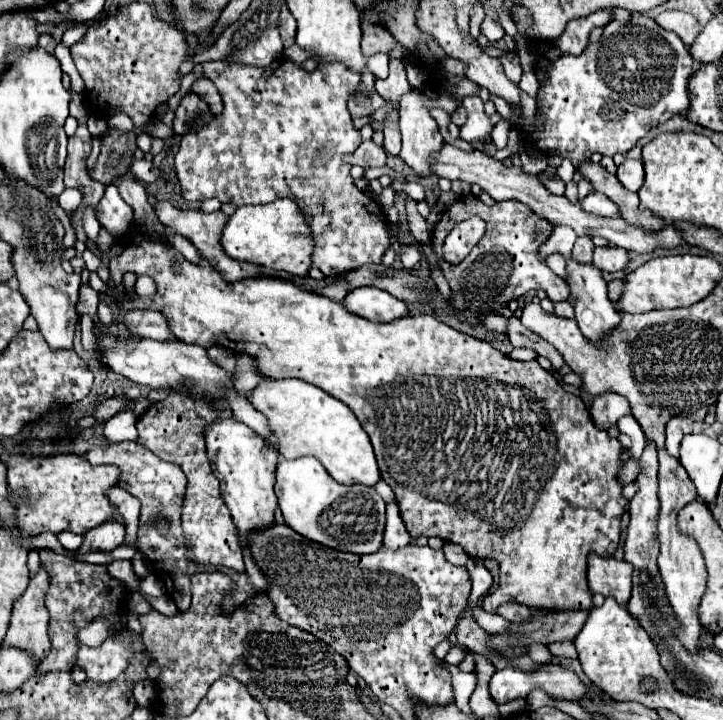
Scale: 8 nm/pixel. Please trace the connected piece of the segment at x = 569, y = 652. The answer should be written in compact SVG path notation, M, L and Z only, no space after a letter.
M562 641L562 643L552 643L550 647L550 653L556 655L556 657L570 657L570 659L576 659L576 647L572 641Z

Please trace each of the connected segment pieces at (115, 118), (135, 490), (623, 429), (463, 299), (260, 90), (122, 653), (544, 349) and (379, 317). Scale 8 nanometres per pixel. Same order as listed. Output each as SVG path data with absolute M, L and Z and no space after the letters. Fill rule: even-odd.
M119 111L107 116L106 121L109 127L117 128L123 133L130 132L134 129L132 120L126 114Z
M124 441L118 445L104 445L94 447L84 455L90 465L116 465L120 469L118 487L126 489L130 495L138 497L142 503L140 511L140 529L138 529L138 543L140 553L144 555L146 563L150 563L152 571L158 575L160 581L166 581L166 593L176 603L180 611L190 607L190 575L198 569L188 569L190 561L186 551L186 539L182 531L182 503L186 491L186 475L184 471L168 461L162 461L150 449L140 443ZM182 555L182 557L180 557Z
M632 415L622 417L616 424L620 433L630 435L632 443L634 443L634 453L640 453L642 447L644 447L644 433L639 423L634 419Z
M468 197L444 209L440 221L432 231L432 245L438 255L440 269L452 291L450 295L452 303L448 303L448 307L454 311L456 319L468 325L480 325L482 315L498 313L502 305L508 307L512 299L522 297L530 289L544 289L548 299L554 303L566 301L570 297L570 289L566 289L566 281L558 277L546 265L546 261L540 259L540 253L538 253L540 247L548 241L552 231L554 231L552 223L538 217L528 205L522 205L520 201L500 201L492 207L486 207L484 203L480 203L480 199ZM472 215L480 215L486 219L486 235L484 235L486 243L478 243L462 263L450 265L442 259L442 253L440 253L442 243L456 223Z
M278 57L276 61L272 61L268 67L246 67L246 65L226 65L226 61L208 61L208 63L202 63L202 77L210 79L216 89L220 91L222 95L222 101L224 101L224 111L220 115L216 115L206 127L202 127L200 131L194 131L194 133L186 133L180 141L180 149L174 157L174 169L178 173L178 179L180 179L180 185L182 185L182 197L186 201L204 201L204 199L210 199L210 197L218 197L222 203L234 203L234 205L258 205L258 203L270 203L278 197L290 197L298 203L298 207L304 211L304 215L308 217L308 225L312 229L312 235L314 235L314 241L316 241L316 247L314 247L314 253L312 253L312 265L318 267L324 275L328 277L336 277L340 273L346 271L346 267L360 267L360 265L366 265L366 263L380 263L382 255L386 253L386 249L390 247L390 233L388 233L388 223L384 219L384 213L380 211L380 207L374 203L372 197L368 197L364 191L360 191L356 185L354 185L354 179L350 177L350 163L344 161L344 155L352 155L358 145L362 143L362 137L360 137L360 131L352 125L352 117L348 113L348 107L346 107L346 101L348 97L356 91L356 85L360 83L360 75L346 69L344 65L318 65L312 73L310 71L304 71L302 65L296 65L292 63L290 59L286 57Z
M110 637L94 649L80 645L76 663L86 671L88 679L98 683L110 683L126 669L130 655L134 655L134 651L130 649L130 641L130 637L120 641Z
M512 317L512 319L510 319L508 339L514 347L528 347L528 349L534 349L540 357L550 359L550 363L554 365L556 371L560 371L560 367L564 365L562 355L560 355L548 341L544 341L540 335L532 333L530 329L526 329L526 327L520 323L518 317Z
M378 287L352 289L344 297L342 307L358 317L364 317L370 321L380 321L380 323L390 323L394 319L408 315L404 301L396 299L394 295L390 295Z

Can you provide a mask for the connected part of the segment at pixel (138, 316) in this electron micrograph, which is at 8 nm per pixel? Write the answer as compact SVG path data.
M144 309L124 311L122 321L124 321L126 329L134 335L150 337L150 339L158 339L158 341L174 339L174 335L168 329L164 315L158 313L158 311Z

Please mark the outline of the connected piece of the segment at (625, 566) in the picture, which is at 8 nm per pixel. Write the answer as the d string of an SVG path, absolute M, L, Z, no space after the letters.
M598 555L588 557L588 587L592 593L614 597L626 607L632 591L632 565L626 561L604 559Z

